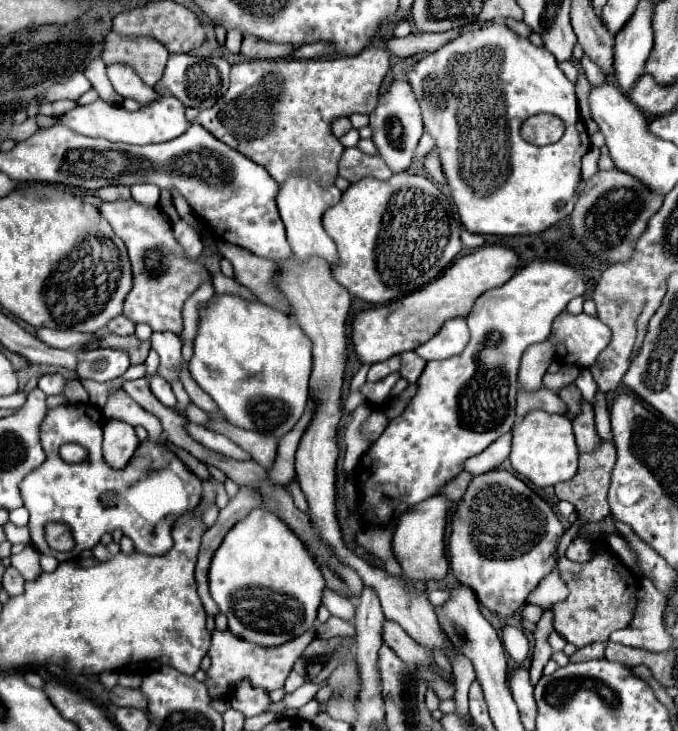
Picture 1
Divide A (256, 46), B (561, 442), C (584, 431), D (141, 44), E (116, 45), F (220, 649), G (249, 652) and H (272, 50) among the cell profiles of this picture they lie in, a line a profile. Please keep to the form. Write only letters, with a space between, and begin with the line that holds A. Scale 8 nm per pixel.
A H
B
C
D E
F G

